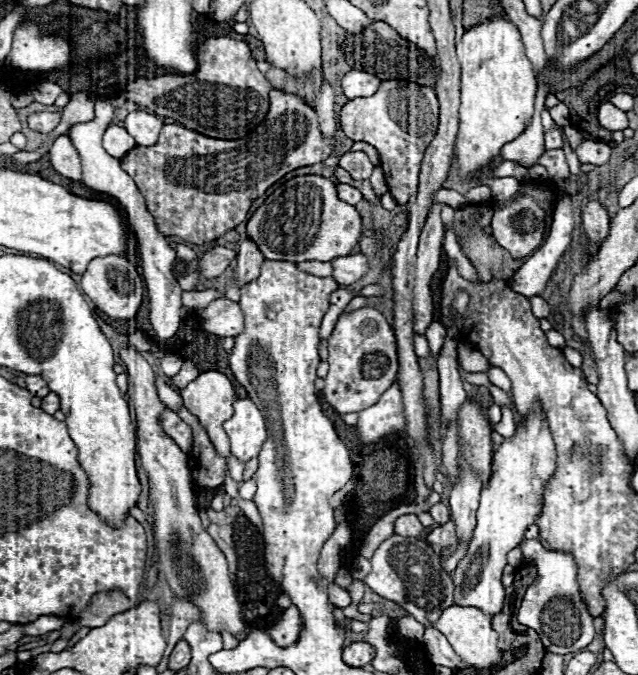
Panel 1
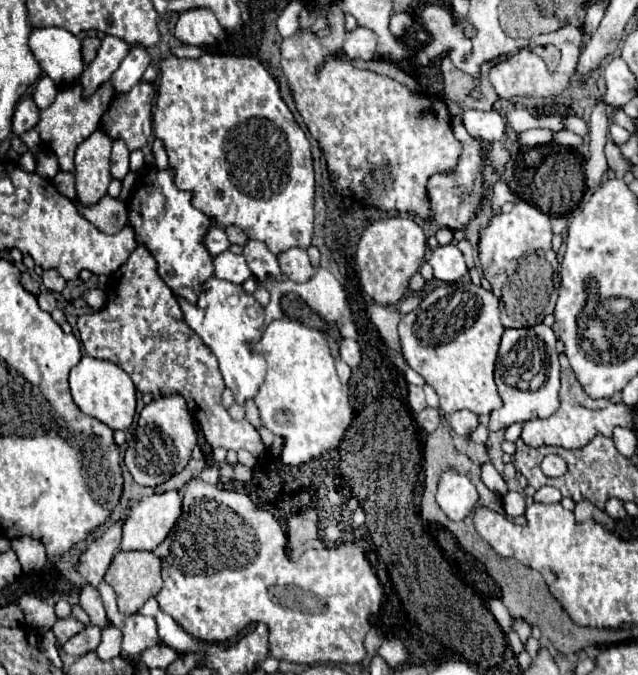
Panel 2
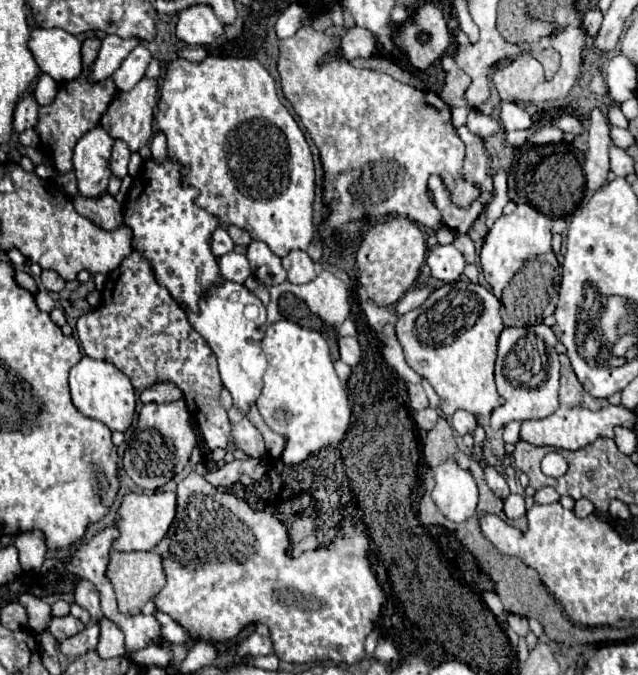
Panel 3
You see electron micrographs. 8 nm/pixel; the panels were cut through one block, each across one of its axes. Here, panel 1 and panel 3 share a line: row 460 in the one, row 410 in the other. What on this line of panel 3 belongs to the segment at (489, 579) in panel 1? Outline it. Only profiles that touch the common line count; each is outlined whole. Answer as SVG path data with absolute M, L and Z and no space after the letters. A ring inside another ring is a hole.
M544 324L528 326L528 328L504 328L500 334L500 344L498 344L498 358L496 358L496 386L498 394L504 398L504 404L492 412L490 428L498 430L504 428L508 422L524 422L532 418L548 418L550 414L556 412L558 408L558 378L560 378L560 362L558 362L558 352L554 350L556 346L556 336L552 328Z

